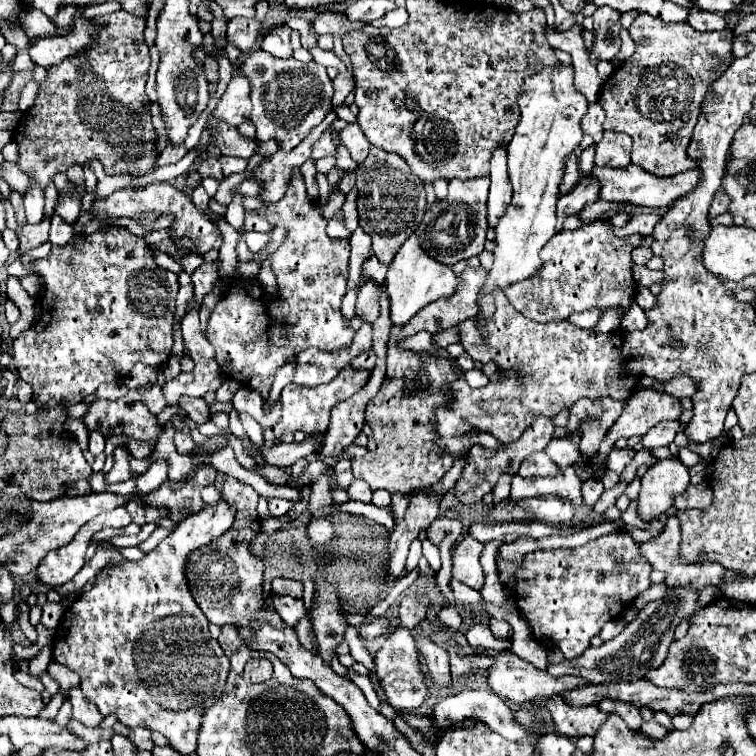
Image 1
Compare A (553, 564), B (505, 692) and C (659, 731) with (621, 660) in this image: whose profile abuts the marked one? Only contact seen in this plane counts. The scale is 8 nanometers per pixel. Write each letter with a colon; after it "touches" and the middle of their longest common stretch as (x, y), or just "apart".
A: touches (579, 655)
B: touches (567, 674)
C: apart

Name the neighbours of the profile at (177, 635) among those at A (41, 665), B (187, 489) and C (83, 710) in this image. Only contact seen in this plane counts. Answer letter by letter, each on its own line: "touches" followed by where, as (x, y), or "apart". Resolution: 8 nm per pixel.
A: touches (52, 653)
B: touches (191, 513)
C: touches (92, 701)

